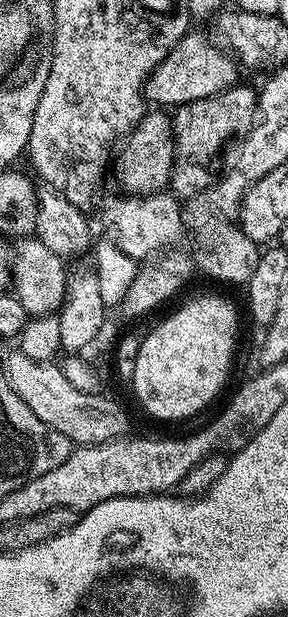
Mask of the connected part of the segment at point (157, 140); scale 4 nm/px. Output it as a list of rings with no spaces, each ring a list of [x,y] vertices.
[[[149,110],[138,121],[130,134],[125,135],[119,144],[120,156],[115,156],[116,175],[132,197],[154,195],[163,192],[172,181],[172,166],[176,164],[176,133],[174,119],[167,110]]]

